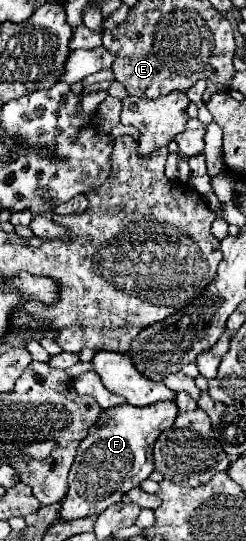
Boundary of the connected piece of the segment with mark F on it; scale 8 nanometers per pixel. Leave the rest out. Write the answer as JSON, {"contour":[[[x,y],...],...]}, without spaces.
{"contour":[[[156,402],[144,408],[124,404],[116,410],[104,410],[100,422],[78,446],[76,460],[68,474],[70,488],[64,496],[58,522],[72,522],[78,518],[100,514],[108,506],[118,504],[128,490],[140,486],[140,482],[154,472],[154,442],[166,428],[172,426],[176,416],[178,410],[174,402]]]}

